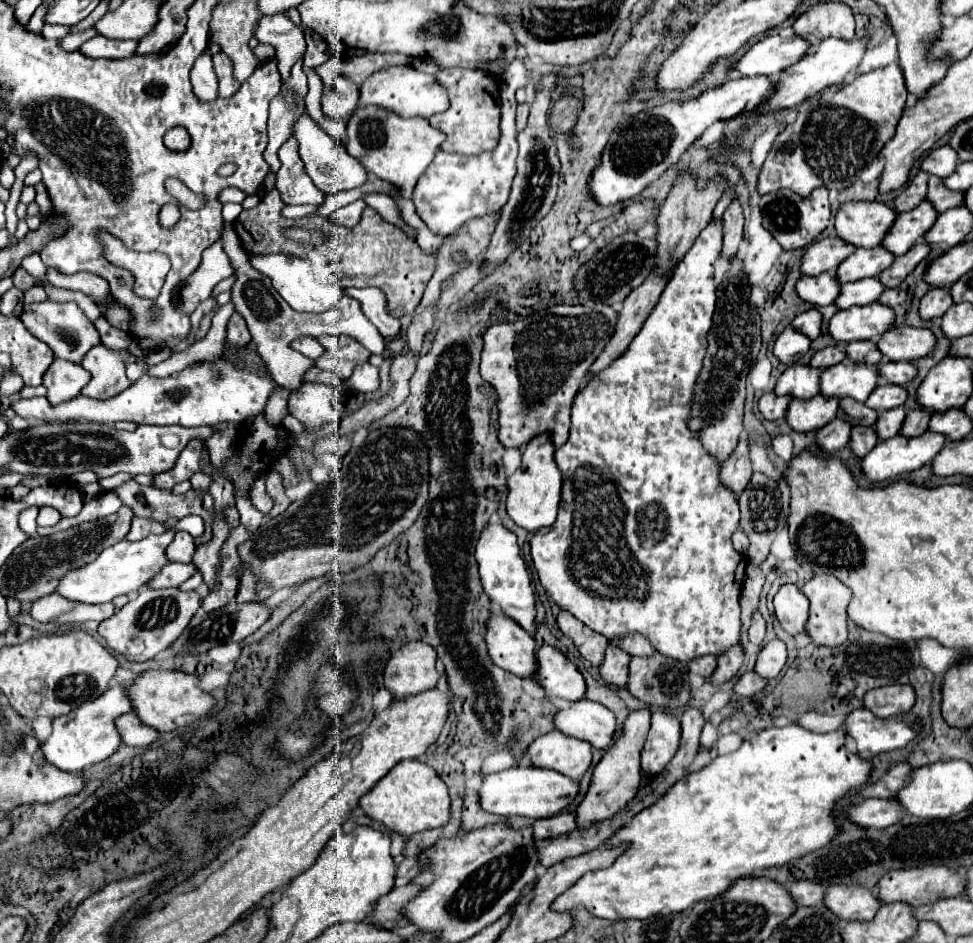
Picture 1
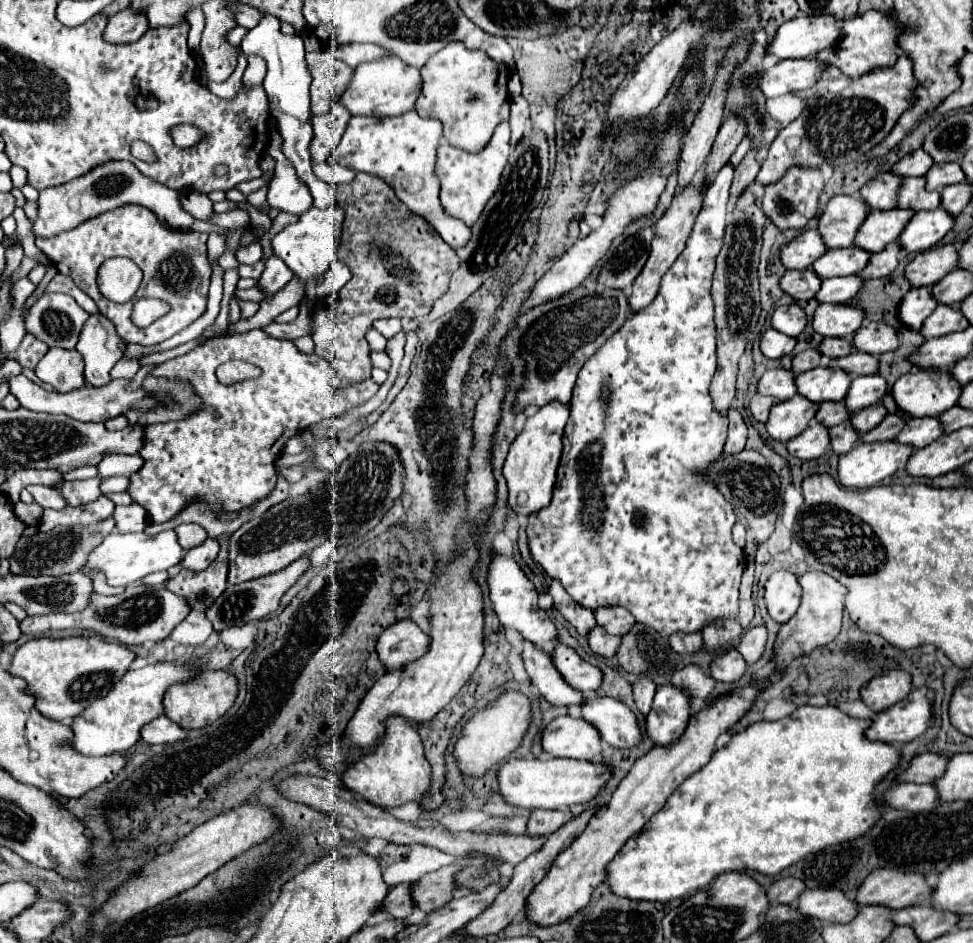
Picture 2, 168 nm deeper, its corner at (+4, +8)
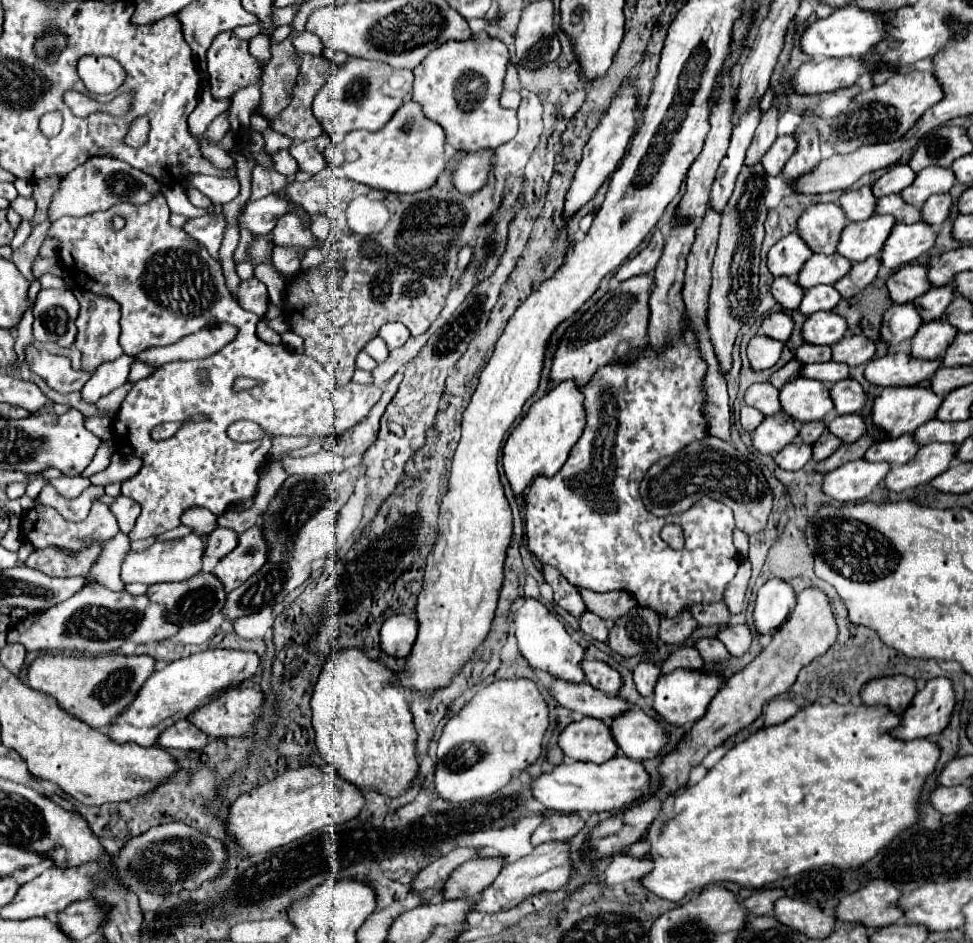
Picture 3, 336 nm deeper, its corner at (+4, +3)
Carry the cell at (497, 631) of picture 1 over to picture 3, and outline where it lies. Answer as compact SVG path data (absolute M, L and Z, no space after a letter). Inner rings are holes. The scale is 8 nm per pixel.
M554 677L550 683L550 695L556 699L560 707L602 721L610 721L630 707L620 697L604 695L588 683L572 683Z

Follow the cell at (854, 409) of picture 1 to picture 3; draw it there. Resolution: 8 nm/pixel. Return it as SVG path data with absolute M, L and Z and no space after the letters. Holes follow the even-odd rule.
M826 421L804 423L804 425L800 427L800 439L802 439L804 443L814 443L824 431L826 431Z

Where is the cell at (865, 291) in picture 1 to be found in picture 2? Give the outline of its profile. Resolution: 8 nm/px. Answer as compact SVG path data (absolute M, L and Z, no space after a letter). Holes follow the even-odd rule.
M854 274L844 278L826 278L822 280L820 290L816 292L816 300L830 304L844 304L858 292L860 286L862 286L862 278Z

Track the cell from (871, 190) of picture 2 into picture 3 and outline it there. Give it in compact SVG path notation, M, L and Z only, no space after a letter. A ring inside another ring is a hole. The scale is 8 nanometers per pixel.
M860 187L856 191L846 191L840 197L840 205L850 221L864 221L876 213L878 197L872 193L872 187Z

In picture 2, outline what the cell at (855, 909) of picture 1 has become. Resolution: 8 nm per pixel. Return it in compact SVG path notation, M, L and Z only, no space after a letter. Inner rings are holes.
M804 890L796 908L804 916L836 924L846 924L858 914L856 902L848 900L840 890Z

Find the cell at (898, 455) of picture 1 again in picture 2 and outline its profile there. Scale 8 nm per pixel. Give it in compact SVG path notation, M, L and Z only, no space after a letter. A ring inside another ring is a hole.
M860 442L854 450L840 456L836 480L850 490L876 486L886 476L892 476L898 468L906 466L910 454L912 448L898 446L898 442Z

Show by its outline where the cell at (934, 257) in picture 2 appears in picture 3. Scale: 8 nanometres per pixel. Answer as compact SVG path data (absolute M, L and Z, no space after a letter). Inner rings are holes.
M904 265L888 279L888 291L894 303L908 303L916 297L924 295L932 285L928 283L928 267L926 265Z

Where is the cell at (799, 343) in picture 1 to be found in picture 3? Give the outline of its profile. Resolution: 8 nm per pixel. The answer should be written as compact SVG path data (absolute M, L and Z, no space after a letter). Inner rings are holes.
M766 335L752 337L748 343L748 359L750 359L752 369L760 371L760 369L768 369L776 365L782 351L784 351L784 343L772 337L766 337Z

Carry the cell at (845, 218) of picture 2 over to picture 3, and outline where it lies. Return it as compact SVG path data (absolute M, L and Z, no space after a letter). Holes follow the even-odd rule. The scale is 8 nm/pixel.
M816 203L798 219L798 233L814 253L834 255L846 225L846 213L838 203Z

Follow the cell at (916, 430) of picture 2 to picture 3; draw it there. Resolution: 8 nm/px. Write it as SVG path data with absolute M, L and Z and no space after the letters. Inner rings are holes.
M908 433L898 439L884 439L874 443L864 457L868 461L888 461L892 465L902 465L908 463L908 459L912 459L912 455L916 455L918 449L920 445L916 445L914 435Z

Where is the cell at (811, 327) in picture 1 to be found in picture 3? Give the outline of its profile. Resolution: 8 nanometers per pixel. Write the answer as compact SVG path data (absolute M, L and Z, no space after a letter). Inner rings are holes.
M778 311L764 319L762 329L764 329L764 335L786 343L794 331L794 319L786 311Z

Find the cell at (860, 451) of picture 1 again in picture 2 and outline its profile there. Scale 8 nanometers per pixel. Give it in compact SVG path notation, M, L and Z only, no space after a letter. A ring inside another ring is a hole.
M842 422L840 426L832 426L828 432L830 432L830 446L836 454L844 454L844 452L852 450L860 438L860 434L856 430L852 430L852 426L848 422Z

